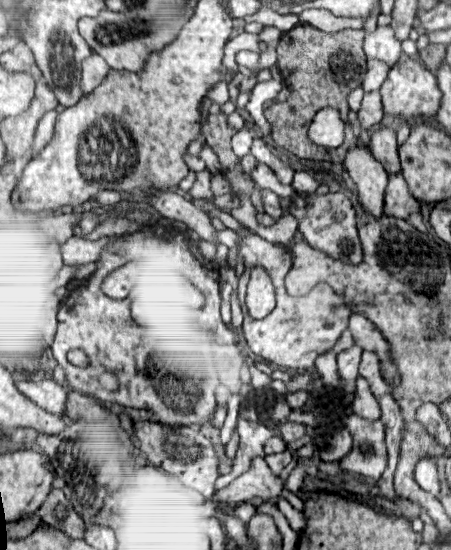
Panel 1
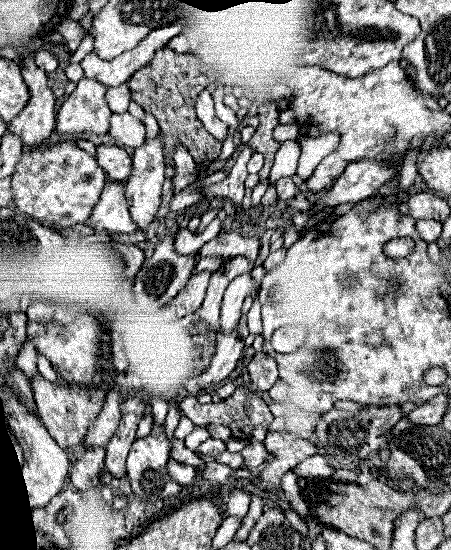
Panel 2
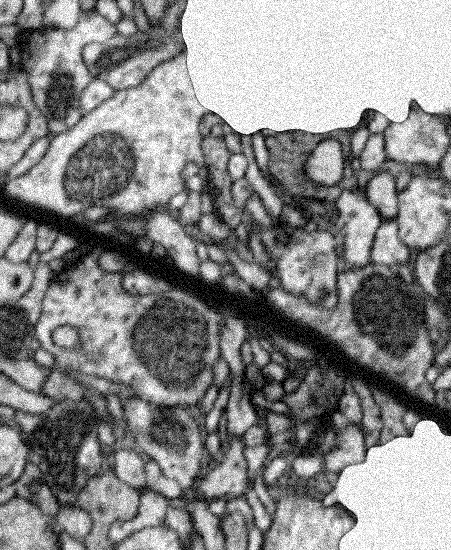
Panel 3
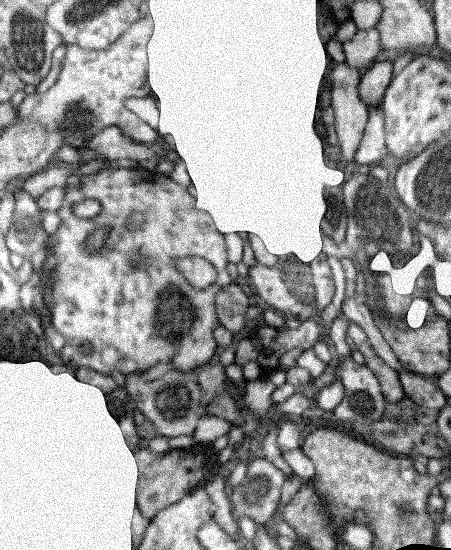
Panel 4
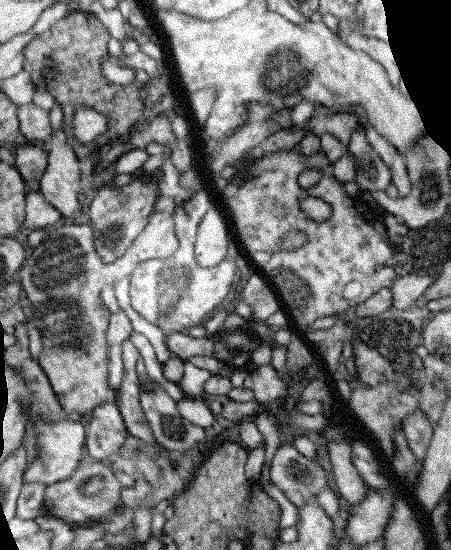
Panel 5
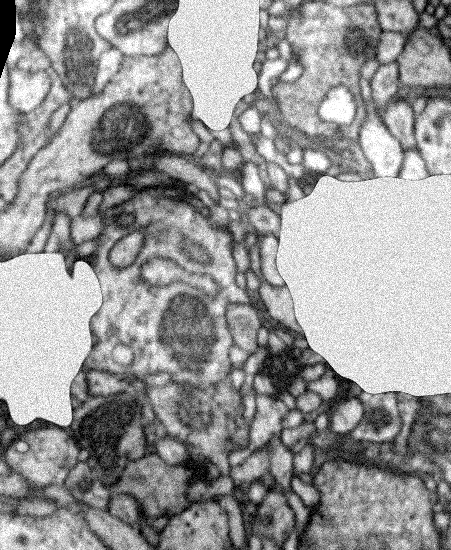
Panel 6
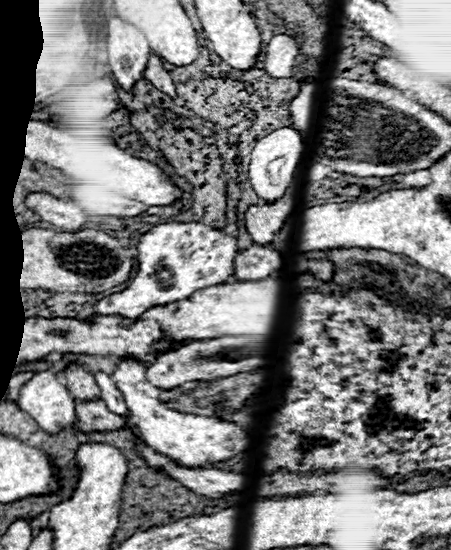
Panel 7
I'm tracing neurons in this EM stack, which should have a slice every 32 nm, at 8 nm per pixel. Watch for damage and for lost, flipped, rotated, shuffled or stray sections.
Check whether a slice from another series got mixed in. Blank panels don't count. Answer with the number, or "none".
7

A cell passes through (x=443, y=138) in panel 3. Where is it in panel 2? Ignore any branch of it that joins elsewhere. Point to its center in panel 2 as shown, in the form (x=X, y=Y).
(x=84, y=113)

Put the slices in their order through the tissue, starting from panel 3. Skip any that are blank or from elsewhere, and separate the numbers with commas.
3, 1, 6, 5, 4, 2

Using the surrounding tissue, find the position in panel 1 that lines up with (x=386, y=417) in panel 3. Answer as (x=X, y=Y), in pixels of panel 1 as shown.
(x=404, y=414)

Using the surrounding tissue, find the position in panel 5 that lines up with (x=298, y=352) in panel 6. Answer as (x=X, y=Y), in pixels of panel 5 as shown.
(x=208, y=339)

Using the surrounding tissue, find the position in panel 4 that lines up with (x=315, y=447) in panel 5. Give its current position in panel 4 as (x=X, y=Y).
(x=232, y=474)

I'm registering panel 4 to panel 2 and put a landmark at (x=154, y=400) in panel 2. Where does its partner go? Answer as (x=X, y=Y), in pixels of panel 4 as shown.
(x=341, y=326)

